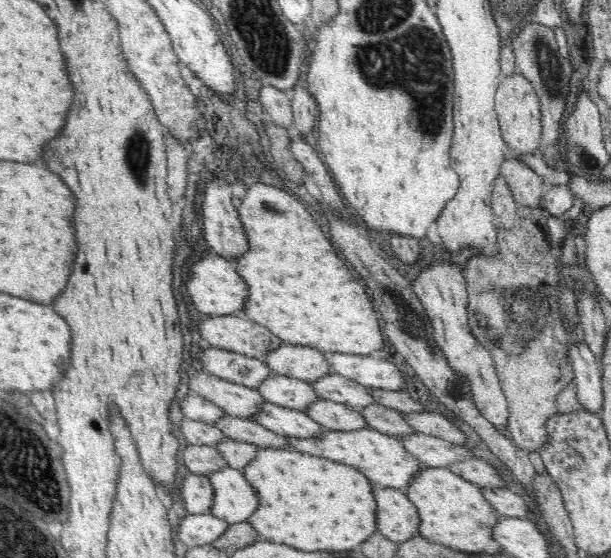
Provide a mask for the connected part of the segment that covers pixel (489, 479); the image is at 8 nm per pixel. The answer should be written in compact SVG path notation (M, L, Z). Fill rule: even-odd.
M466 458L450 462L447 467L456 475L479 488L502 488L504 482L498 471L488 462L479 458Z

